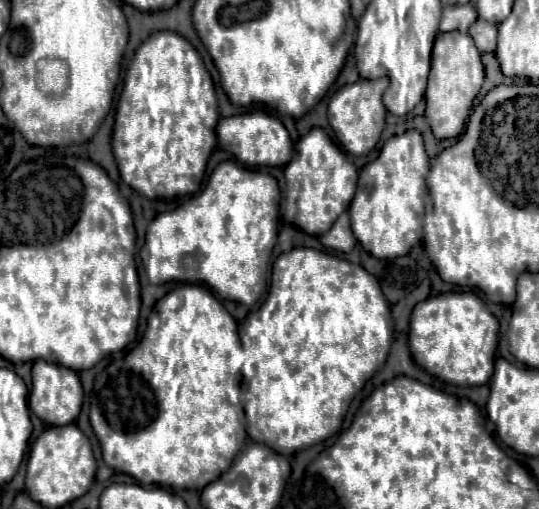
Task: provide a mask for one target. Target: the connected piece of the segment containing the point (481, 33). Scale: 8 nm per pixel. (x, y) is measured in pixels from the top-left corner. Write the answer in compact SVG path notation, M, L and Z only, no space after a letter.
M477 19L471 27L469 27L469 35L473 37L477 49L481 53L487 51L495 51L495 43L497 43L497 25L493 23L485 23L485 19Z

